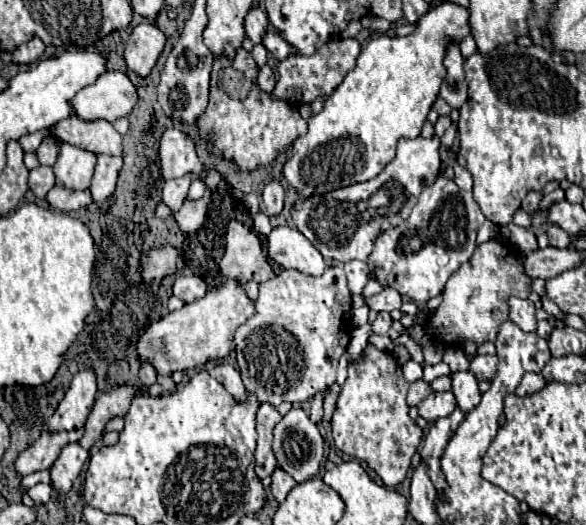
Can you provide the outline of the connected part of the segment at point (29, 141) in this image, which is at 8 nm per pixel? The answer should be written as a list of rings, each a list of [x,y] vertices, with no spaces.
[[[37,131],[37,133],[31,133],[31,135],[23,135],[19,139],[19,145],[23,147],[23,151],[35,151],[45,137],[47,137],[47,131]]]

